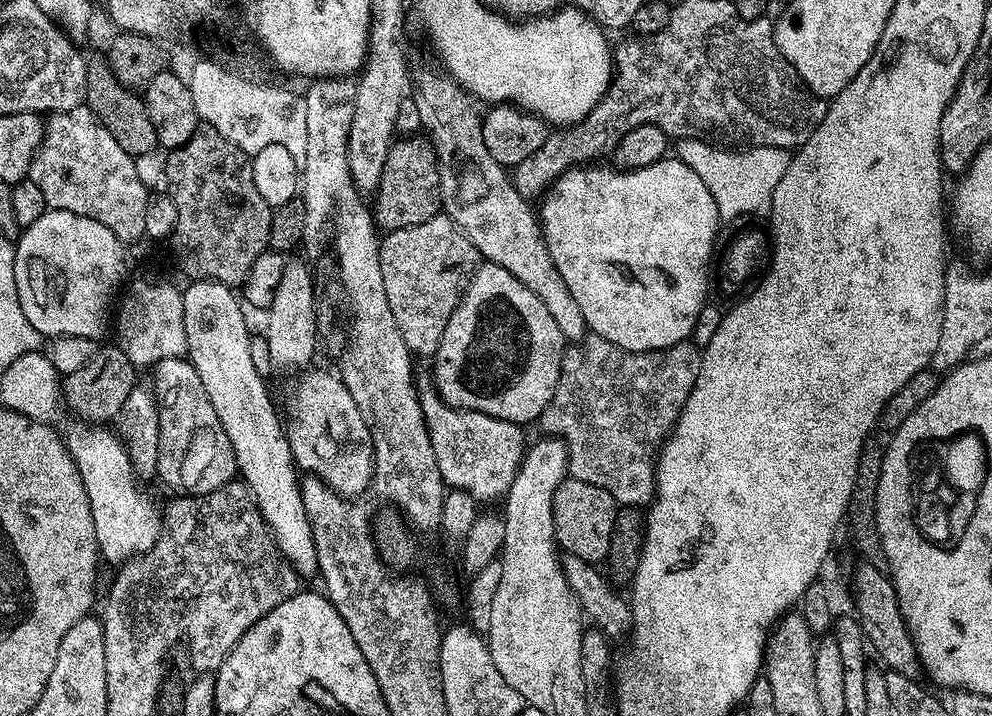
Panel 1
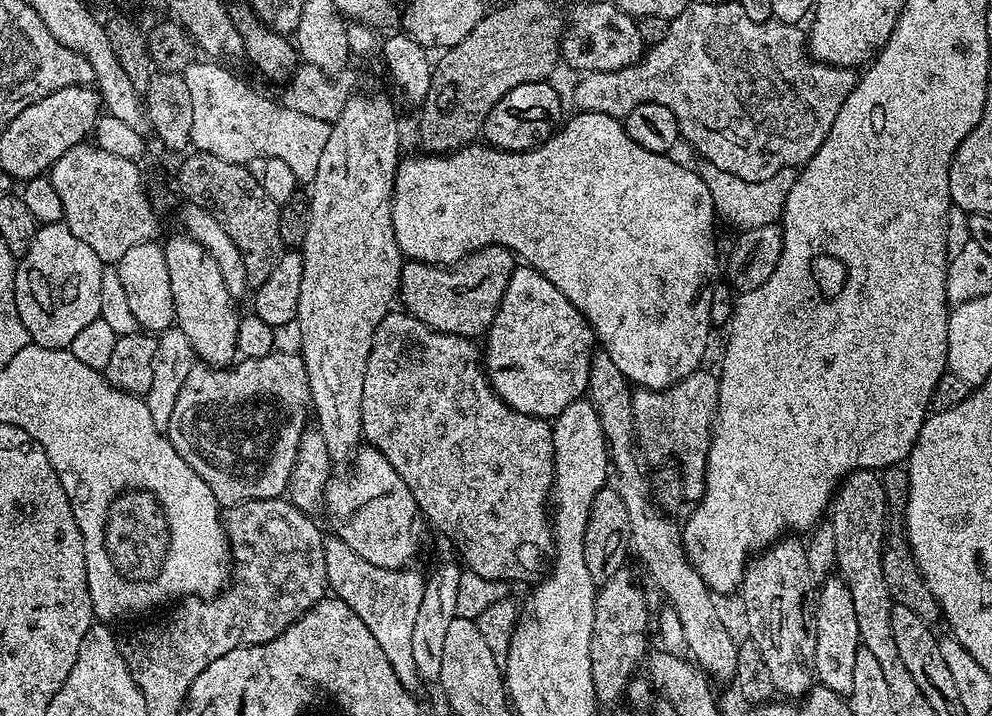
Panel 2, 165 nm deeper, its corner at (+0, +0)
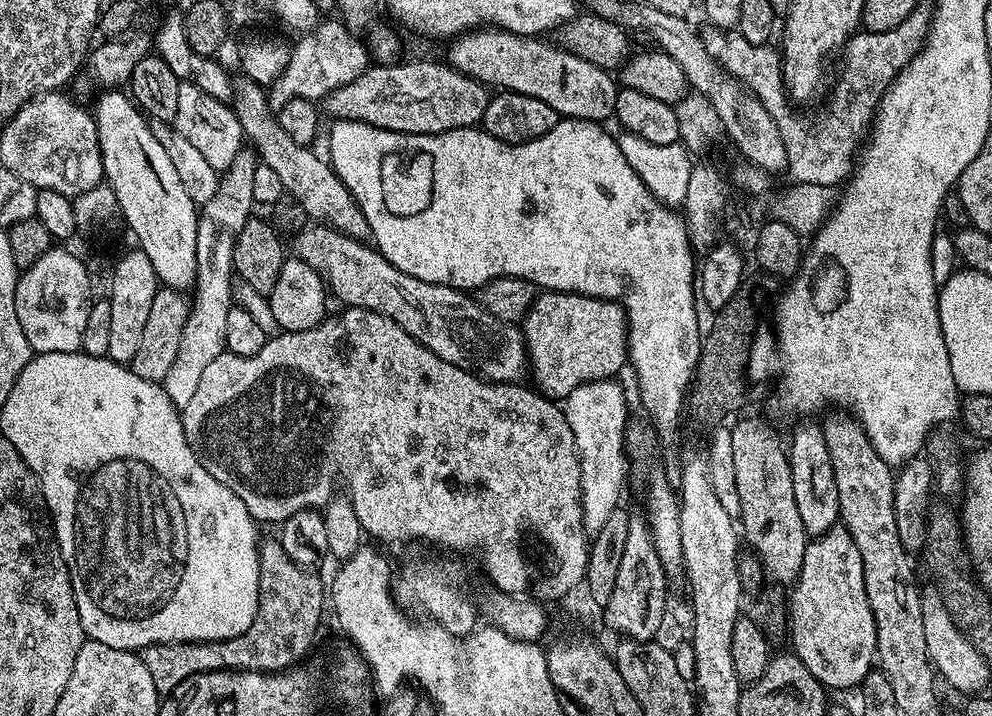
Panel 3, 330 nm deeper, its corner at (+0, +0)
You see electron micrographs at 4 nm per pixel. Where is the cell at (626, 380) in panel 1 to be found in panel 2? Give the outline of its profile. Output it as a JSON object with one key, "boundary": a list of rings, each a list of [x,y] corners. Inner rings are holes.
{"boundary":[[[701,366],[668,388],[637,387],[632,392],[634,440],[642,456],[644,451],[643,459],[648,459],[649,465],[656,466],[671,461],[668,459],[673,456],[688,490],[705,487],[708,443],[712,440],[712,422],[716,418],[720,381],[715,371],[707,372],[706,369]]]}

